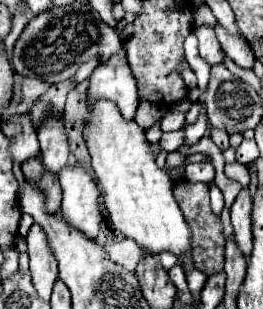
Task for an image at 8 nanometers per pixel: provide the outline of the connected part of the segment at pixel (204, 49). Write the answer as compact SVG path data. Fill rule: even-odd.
M199 25L199 27L195 27L195 31L193 31L195 35L197 35L197 39L199 39L199 55L207 61L207 63L211 63L211 65L215 65L215 63L223 63L223 49L221 49L221 45L219 45L219 41L217 41L217 37L215 37L215 31L213 31L213 27L209 27L209 25Z

